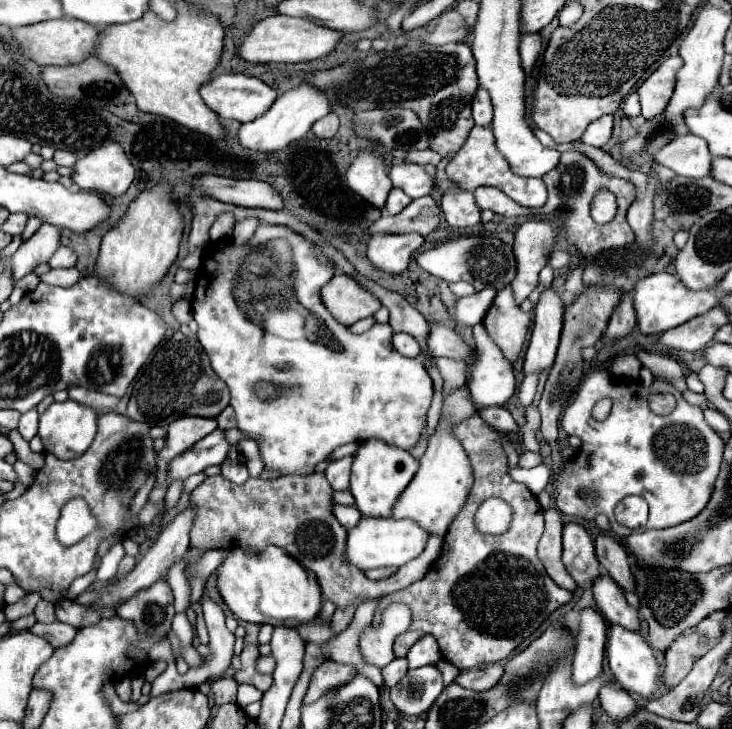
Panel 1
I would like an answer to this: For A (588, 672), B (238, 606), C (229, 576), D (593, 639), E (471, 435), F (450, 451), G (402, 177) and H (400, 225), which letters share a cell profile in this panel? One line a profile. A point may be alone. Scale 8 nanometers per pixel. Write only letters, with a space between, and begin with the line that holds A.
A D
B C
E
F
G
H

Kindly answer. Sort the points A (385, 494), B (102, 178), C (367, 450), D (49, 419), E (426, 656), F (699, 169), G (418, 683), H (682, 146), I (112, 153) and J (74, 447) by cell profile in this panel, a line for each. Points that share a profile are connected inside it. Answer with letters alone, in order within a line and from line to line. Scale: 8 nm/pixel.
A C
B I
D J
E
F H
G

